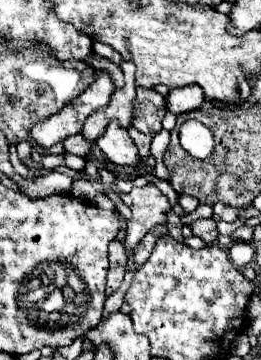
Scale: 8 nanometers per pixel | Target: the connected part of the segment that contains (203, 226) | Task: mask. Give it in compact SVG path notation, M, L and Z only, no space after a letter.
M208 218L208 220L196 220L196 222L190 224L190 228L192 228L192 234L198 236L198 238L202 238L206 244L216 242L218 230L216 230L216 222L212 218Z

